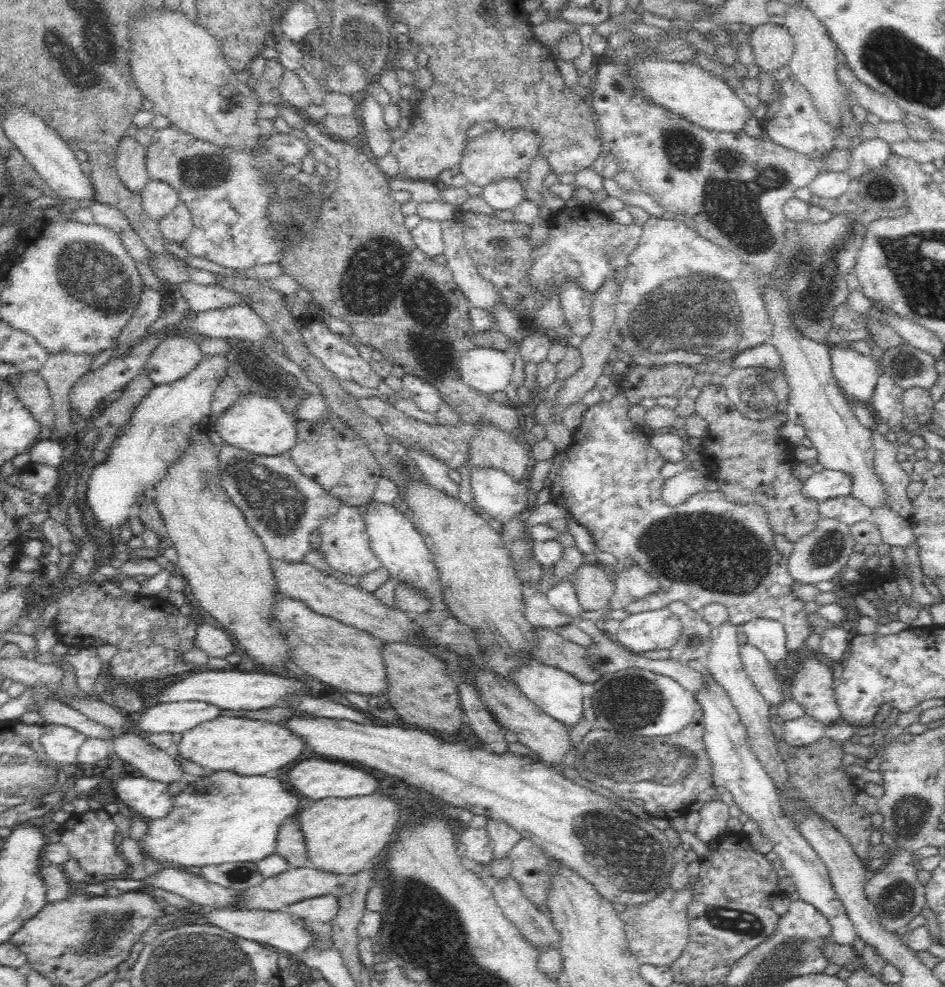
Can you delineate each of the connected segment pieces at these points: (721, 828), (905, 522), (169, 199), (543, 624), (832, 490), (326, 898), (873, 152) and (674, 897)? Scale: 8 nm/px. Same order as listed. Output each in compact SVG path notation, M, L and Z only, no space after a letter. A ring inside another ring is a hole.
M720 792L712 795L708 802L696 806L701 820L695 836L707 844L711 844L727 832L727 822L731 818L728 815L730 805L722 802Z
M889 506L874 508L871 520L879 528L882 542L890 546L906 549L917 540L909 519L898 516Z
M149 179L141 193L145 214L156 223L172 214L178 206L179 195L176 189L164 181Z
M536 590L524 596L524 617L534 628L556 630L560 626L571 624L566 615L558 612L548 602L547 595Z
M824 469L821 473L813 473L806 481L803 482L803 484L804 495L818 502L831 500L837 497L849 496L852 492L850 476L845 472L838 472L835 470Z
M325 894L299 900L286 908L290 913L302 919L303 922L331 922L336 918L339 904L334 895Z
M878 138L862 139L852 150L845 172L854 183L871 171L882 168L891 154L892 150L887 142Z
M668 886L658 896L642 904L627 905L623 912L618 914L624 923L627 947L634 954L639 965L652 965L657 967L670 967L671 964L682 954L689 939L688 904L692 902L693 894L690 887L682 890L674 890Z

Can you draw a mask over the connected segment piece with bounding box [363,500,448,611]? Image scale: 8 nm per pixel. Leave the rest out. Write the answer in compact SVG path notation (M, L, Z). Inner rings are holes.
M372 500L363 513L363 521L371 542L371 549L380 561L382 567L386 568L392 580L404 581L414 585L422 595L430 599L431 608L446 609L443 599L443 590L440 584L439 574L434 558L422 538L421 532L414 527L408 514L398 511L392 503L382 503Z

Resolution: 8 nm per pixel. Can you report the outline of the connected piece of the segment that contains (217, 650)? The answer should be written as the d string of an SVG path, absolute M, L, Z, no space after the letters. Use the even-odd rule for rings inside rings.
M199 623L194 645L212 658L226 658L229 654L236 652L236 647L231 638L221 628L216 628L210 623Z

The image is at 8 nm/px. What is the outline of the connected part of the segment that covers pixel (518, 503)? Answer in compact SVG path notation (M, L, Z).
M474 468L471 473L473 505L480 511L489 514L494 520L506 523L510 518L519 516L527 507L527 483L514 480L507 472L500 468Z

